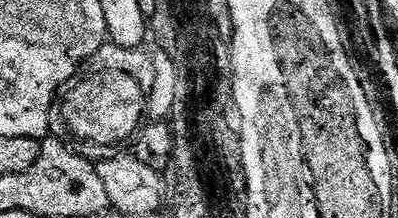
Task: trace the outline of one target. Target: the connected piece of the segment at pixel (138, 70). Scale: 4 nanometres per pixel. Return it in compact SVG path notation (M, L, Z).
M107 43L96 51L96 55L91 57L78 68L77 75L61 90L60 100L56 105L56 125L66 129L64 137L67 142L87 141L90 145L77 146L78 154L86 157L89 161L107 161L115 157L115 151L130 136L137 134L144 124L146 109L150 105L150 95L154 92L154 67L155 58L152 59L148 54L142 53L141 48L125 49L113 43Z

